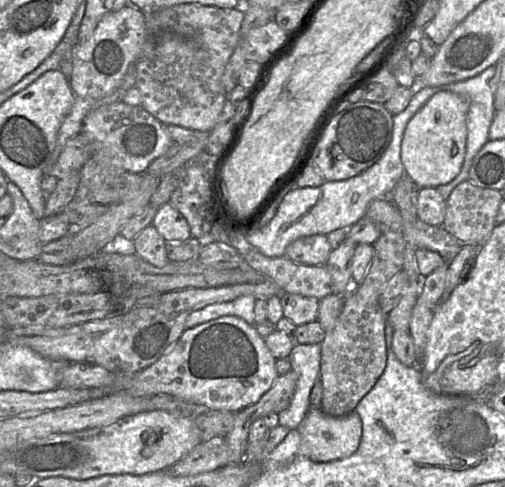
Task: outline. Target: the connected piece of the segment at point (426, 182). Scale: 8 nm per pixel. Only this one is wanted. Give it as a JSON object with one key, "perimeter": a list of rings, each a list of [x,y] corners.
{"perimeter":[[[442,91],[433,95],[409,120],[403,135],[401,144],[401,161],[404,167],[404,173],[410,176],[419,188],[436,188],[438,186],[451,182],[460,172],[466,152],[467,142],[467,113],[468,113],[468,102],[462,96],[450,92]]]}

